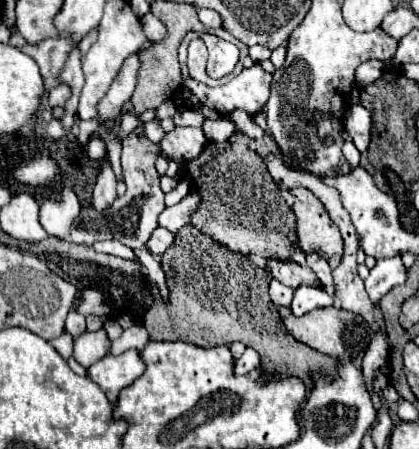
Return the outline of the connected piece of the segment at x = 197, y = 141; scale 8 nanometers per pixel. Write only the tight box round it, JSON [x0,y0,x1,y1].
[161,128,207,164]

